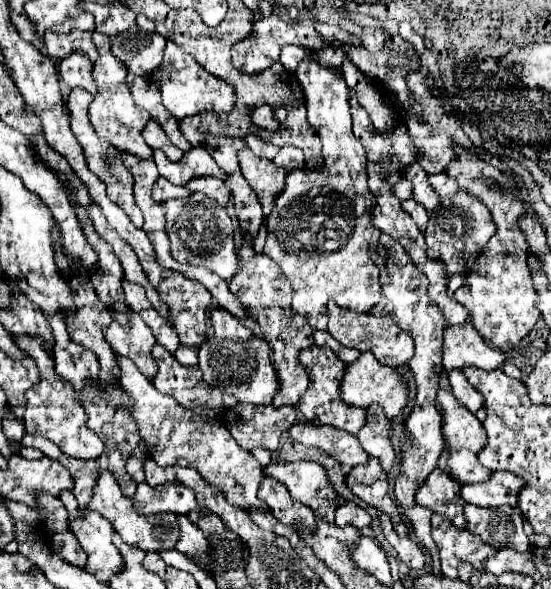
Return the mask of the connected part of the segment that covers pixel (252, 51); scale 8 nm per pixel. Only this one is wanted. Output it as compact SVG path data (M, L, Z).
M269 16L269 18L259 18L255 22L255 34L251 34L251 38L245 38L243 42L235 44L235 50L231 50L233 54L233 66L241 72L253 72L259 74L265 68L269 68L271 64L275 64L279 60L279 52L283 44L297 44L303 48L313 48L313 50L321 50L323 44L333 44L333 42L341 42L341 44L355 44L361 46L361 40L337 26L329 26L329 24L321 24L315 18L307 18L305 22L297 22L297 24L289 24L283 22L279 16Z

